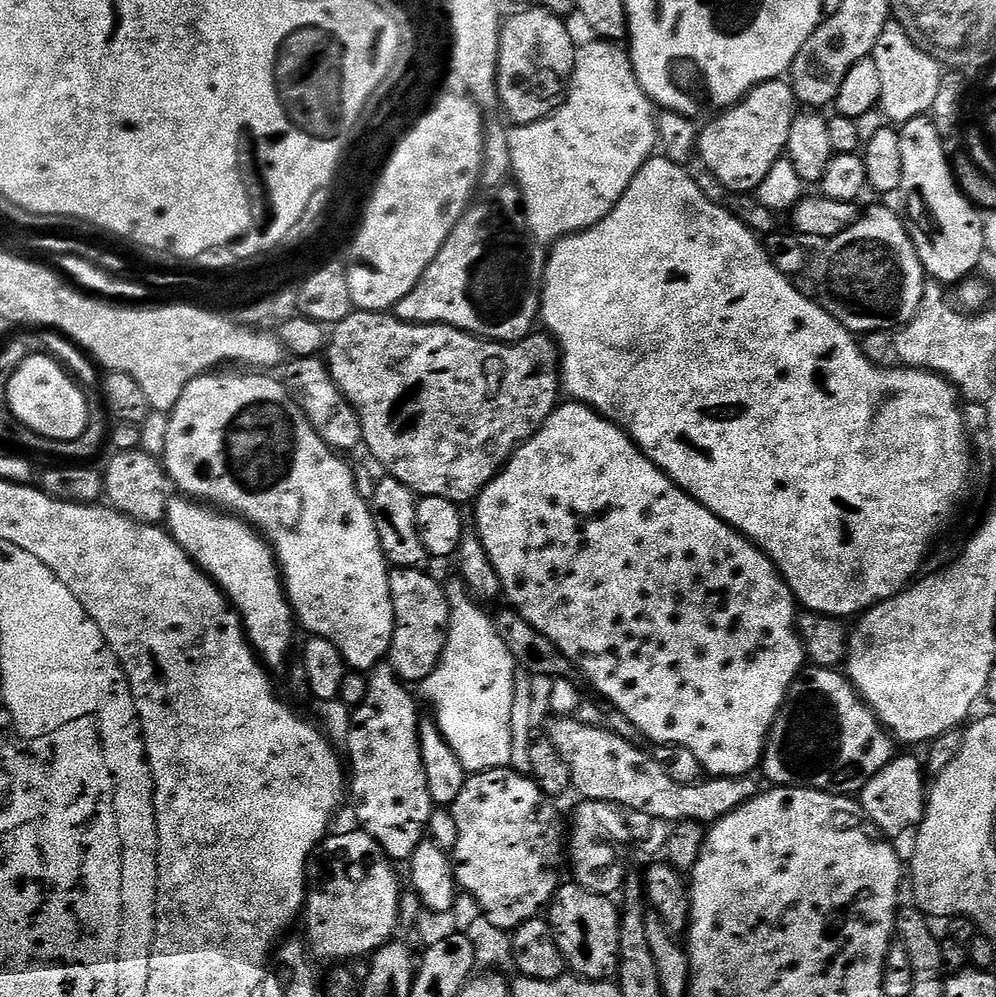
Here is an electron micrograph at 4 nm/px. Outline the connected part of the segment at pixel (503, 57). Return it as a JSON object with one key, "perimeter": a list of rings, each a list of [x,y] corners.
{"perimeter":[[[539,6],[516,12],[503,21],[496,89],[500,91],[503,111],[513,125],[538,122],[564,101],[578,47],[564,24],[561,17]]]}

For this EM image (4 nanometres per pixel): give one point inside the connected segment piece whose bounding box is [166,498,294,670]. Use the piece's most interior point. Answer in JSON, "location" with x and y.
{"location":[231,552]}

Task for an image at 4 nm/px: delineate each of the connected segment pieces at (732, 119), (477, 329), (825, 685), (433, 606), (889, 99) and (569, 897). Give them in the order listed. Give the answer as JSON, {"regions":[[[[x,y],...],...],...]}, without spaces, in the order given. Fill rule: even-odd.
{"regions":[[[[787,79],[767,80],[751,88],[733,108],[725,108],[723,112],[713,115],[712,121],[698,132],[698,156],[704,159],[706,167],[712,171],[712,176],[724,188],[732,192],[755,193],[756,187],[766,178],[770,166],[785,155],[790,126],[798,115],[796,95],[792,93],[791,83]]],[[[476,202],[464,212],[414,290],[396,304],[394,315],[399,320],[407,324],[451,324],[473,336],[501,343],[516,343],[533,331],[532,322],[539,317],[547,251],[525,227],[518,225],[508,229],[506,223],[491,220],[492,208],[488,204]]],[[[808,666],[803,669],[802,676],[803,679],[808,679],[808,685],[804,689],[800,689],[799,683],[788,687],[788,697],[768,732],[768,740],[764,743],[762,772],[765,772],[776,786],[818,789],[827,786],[844,794],[859,793],[868,779],[878,774],[878,770],[882,770],[882,766],[892,760],[893,737],[876,719],[875,712],[860,699],[860,693],[852,687],[852,681],[843,671]]],[[[393,567],[388,577],[394,602],[394,638],[386,660],[401,681],[416,686],[439,666],[446,646],[450,610],[444,593],[445,585],[436,581],[424,568]]],[[[889,20],[883,27],[870,58],[875,62],[879,78],[881,78],[881,95],[878,106],[890,119],[887,121],[901,124],[931,113],[940,89],[944,73],[943,65],[917,47],[895,20]]],[[[575,882],[561,883],[546,912],[557,948],[564,955],[567,967],[575,975],[590,980],[611,977],[620,963],[618,934],[621,909],[611,904],[607,895],[600,895],[582,888]]]]}

